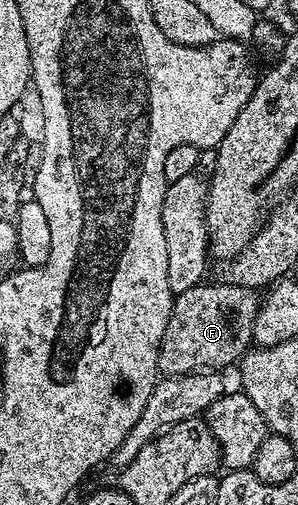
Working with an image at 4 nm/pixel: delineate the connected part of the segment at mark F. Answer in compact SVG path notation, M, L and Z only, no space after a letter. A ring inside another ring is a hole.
M231 283L208 284L195 285L189 291L177 294L173 300L168 334L160 349L160 370L167 376L223 369L226 365L237 364L251 348L253 323L261 303L259 292Z

